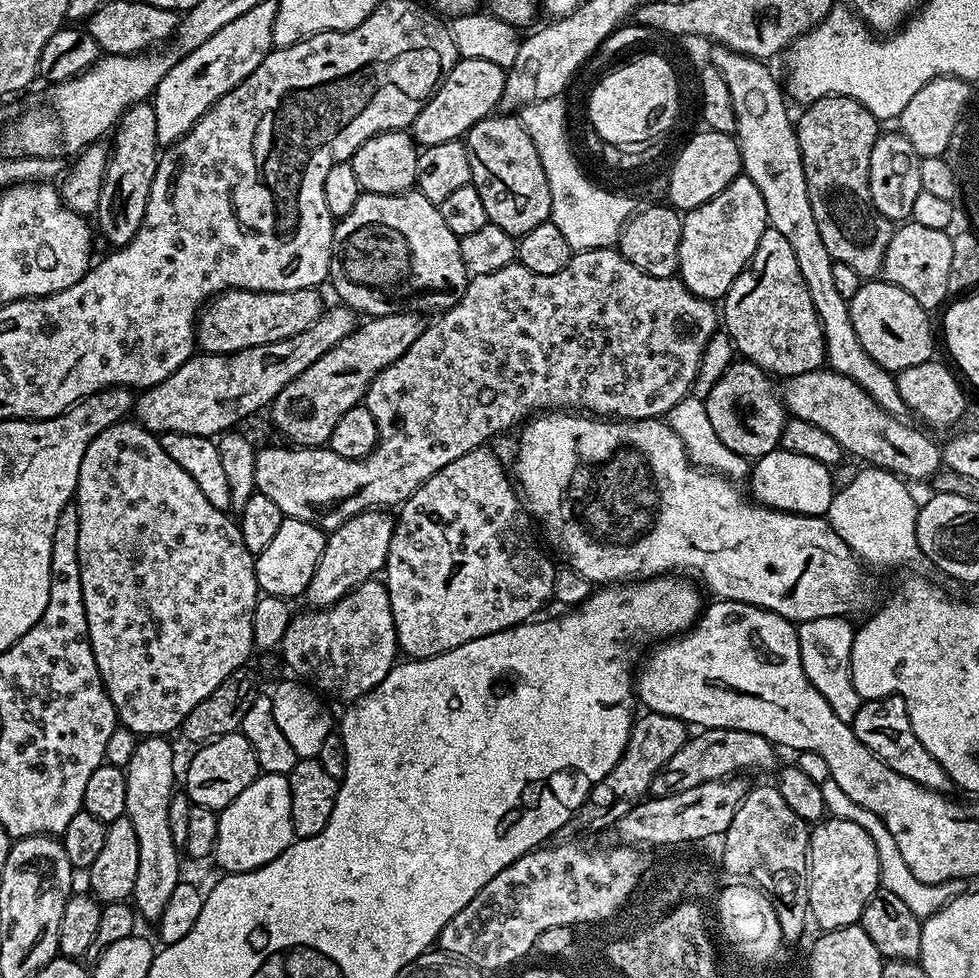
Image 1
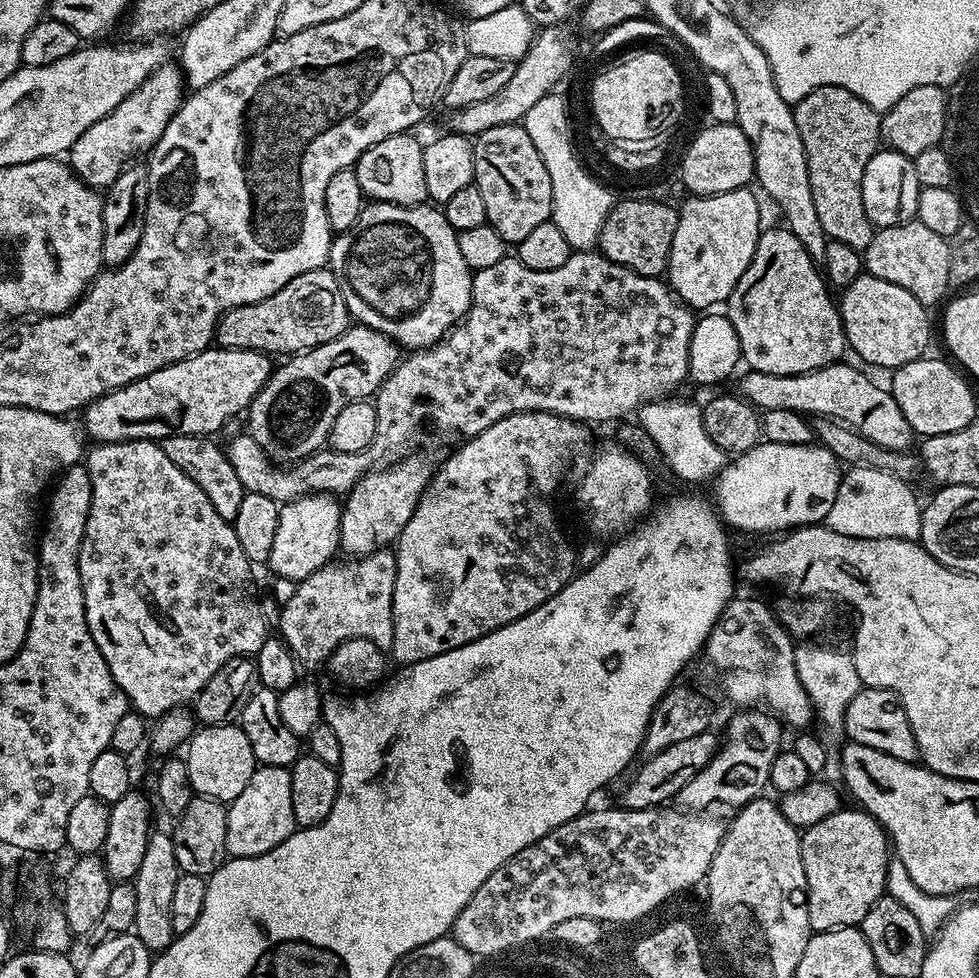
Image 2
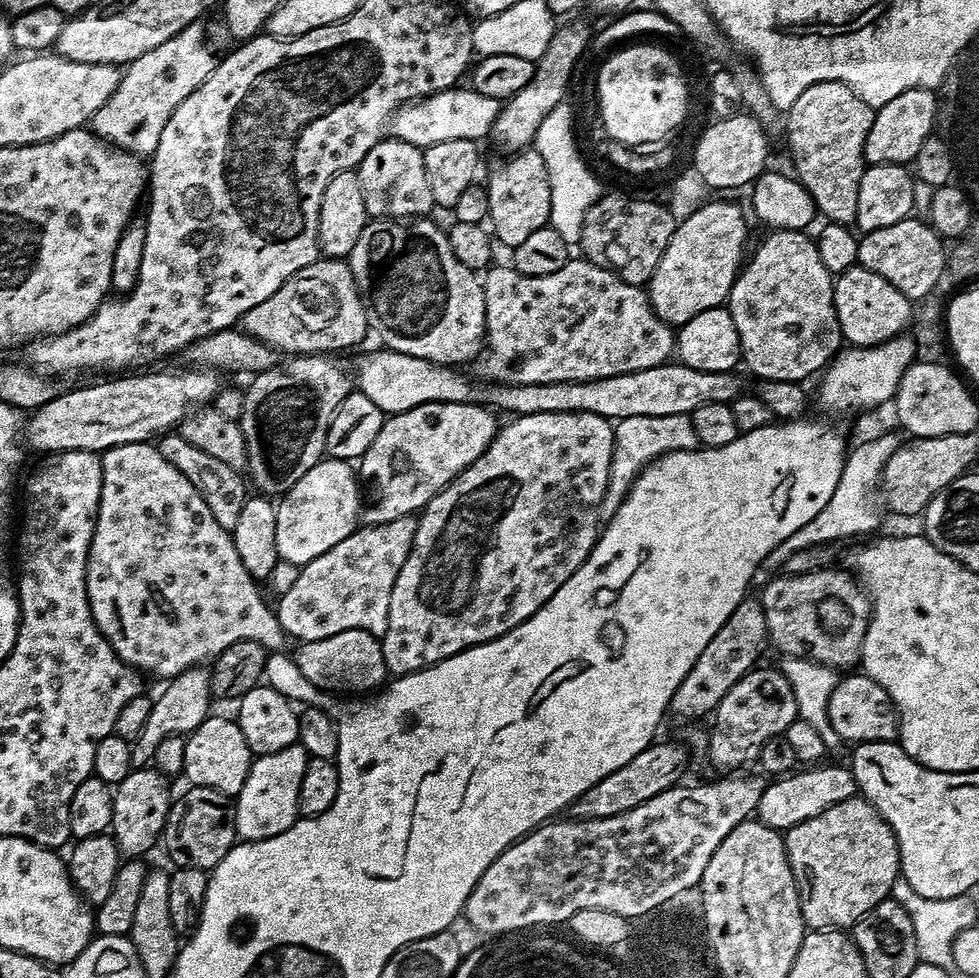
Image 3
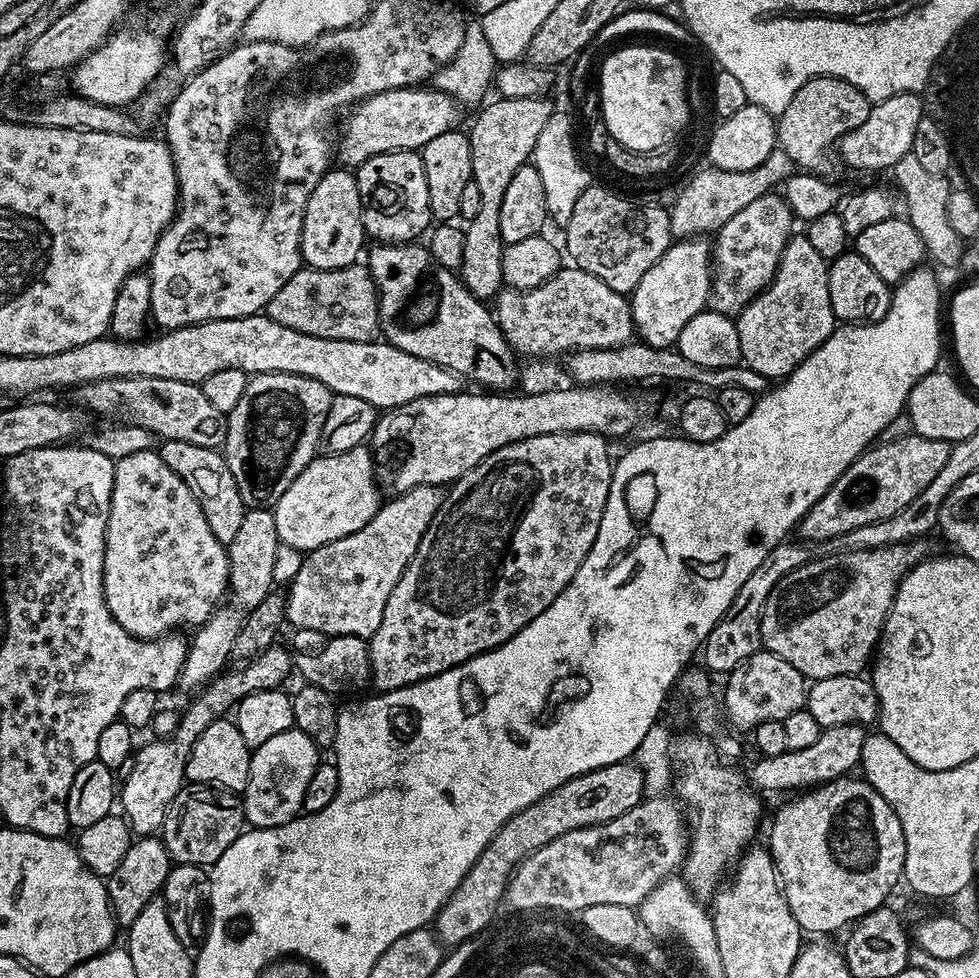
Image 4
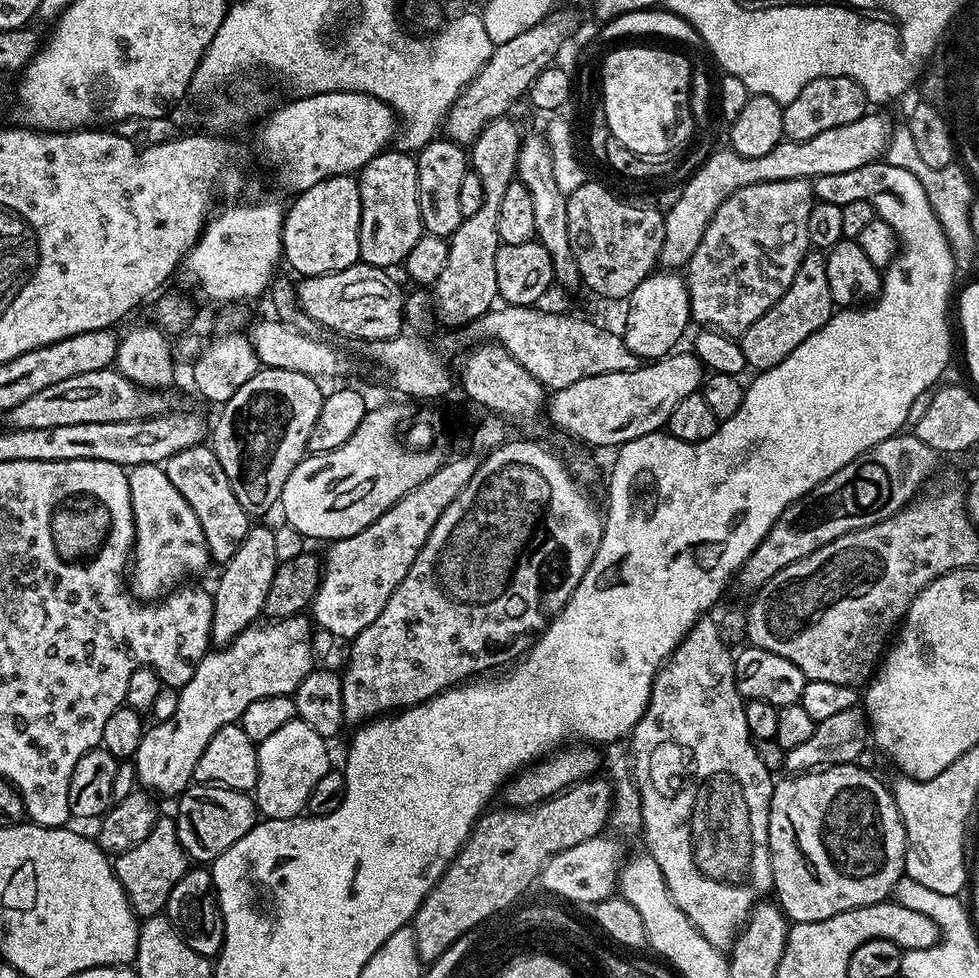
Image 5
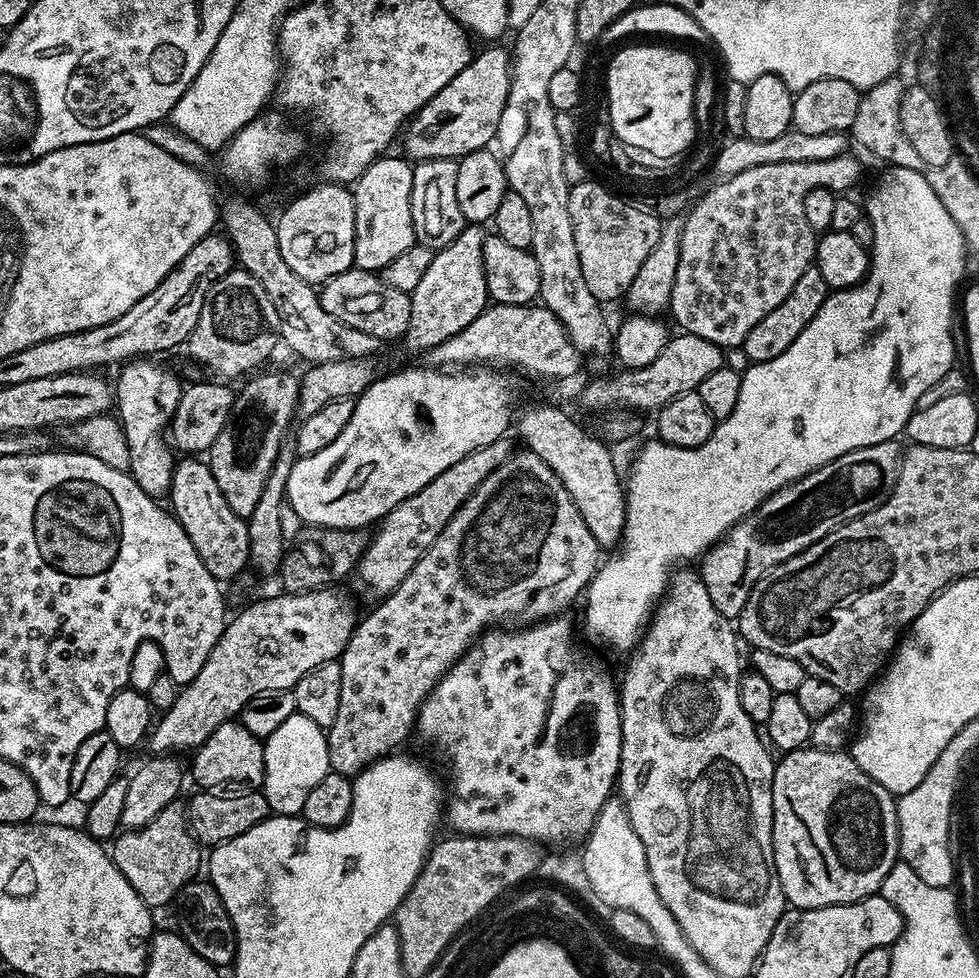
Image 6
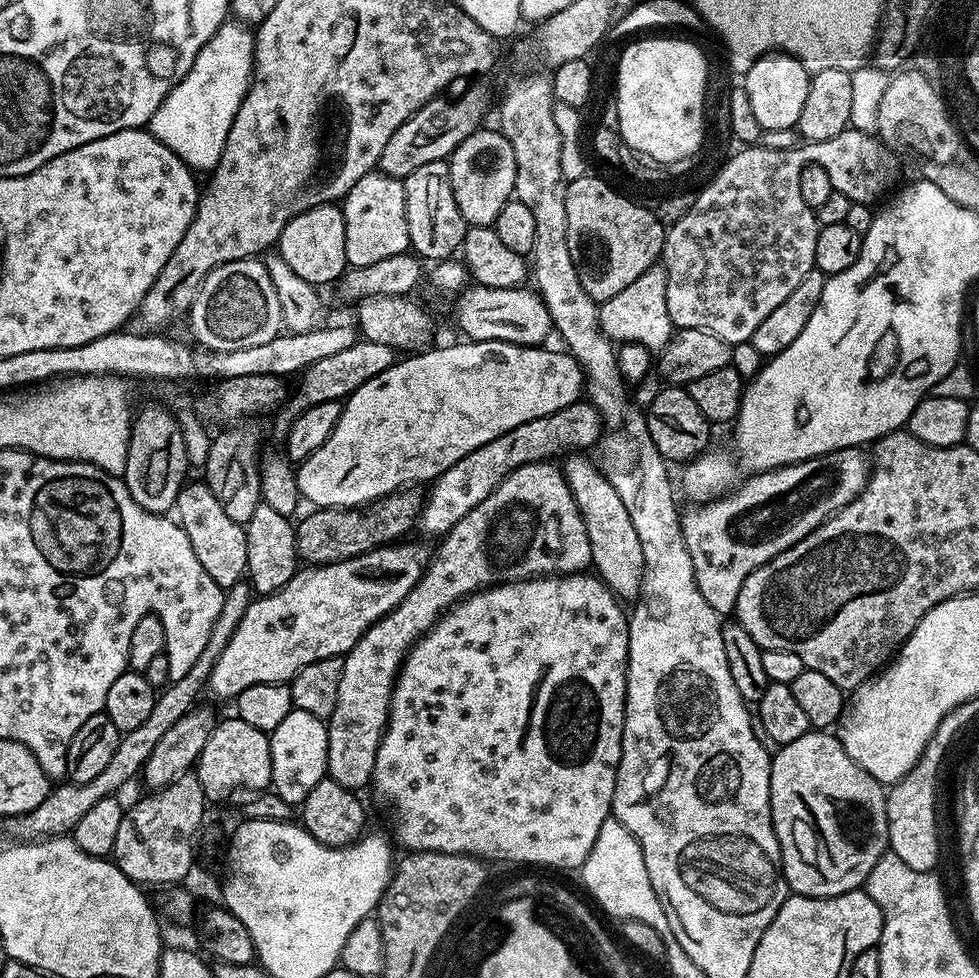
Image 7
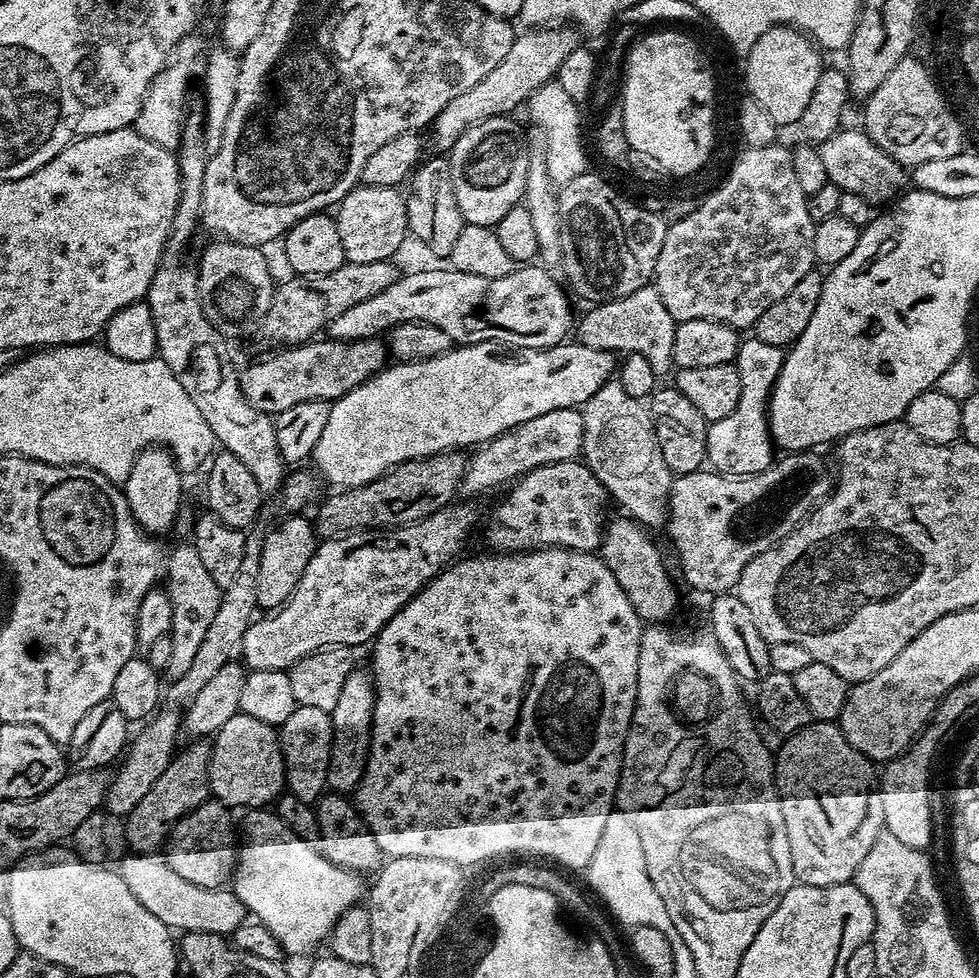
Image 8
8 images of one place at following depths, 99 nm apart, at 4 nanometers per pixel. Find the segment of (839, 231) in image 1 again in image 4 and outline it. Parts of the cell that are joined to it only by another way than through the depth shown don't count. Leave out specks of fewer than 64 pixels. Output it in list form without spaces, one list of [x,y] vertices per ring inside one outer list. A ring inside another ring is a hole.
[[[815,76],[790,98],[790,106],[776,117],[776,143],[800,170],[820,170],[828,160],[828,151],[850,130],[862,126],[872,109],[872,101],[865,98],[850,82],[833,76]]]

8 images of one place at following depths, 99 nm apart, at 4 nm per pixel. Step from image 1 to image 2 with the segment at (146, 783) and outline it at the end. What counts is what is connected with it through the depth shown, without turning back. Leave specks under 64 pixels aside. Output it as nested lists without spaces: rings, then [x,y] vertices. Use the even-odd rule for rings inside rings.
[[[153,831],[148,837],[146,854],[134,881],[138,894],[138,914],[134,914],[134,935],[148,947],[149,953],[159,954],[171,946],[178,933],[170,926],[170,905],[174,898],[174,886],[182,875],[174,858],[174,842],[167,831]]]

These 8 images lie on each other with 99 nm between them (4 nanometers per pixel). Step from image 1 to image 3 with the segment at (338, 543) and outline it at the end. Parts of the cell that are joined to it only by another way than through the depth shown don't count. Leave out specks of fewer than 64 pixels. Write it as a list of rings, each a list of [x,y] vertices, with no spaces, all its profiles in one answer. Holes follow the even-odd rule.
[[[423,404],[422,406],[414,406],[405,412],[391,413],[385,419],[382,430],[378,430],[374,442],[370,442],[370,450],[366,450],[366,454],[361,456],[358,461],[358,483],[360,486],[360,499],[362,501],[360,520],[369,526],[371,524],[394,522],[394,518],[402,518],[403,516],[419,513],[458,473],[465,472],[488,449],[490,442],[496,438],[498,431],[495,415],[497,416],[497,413],[491,407],[482,404]]]

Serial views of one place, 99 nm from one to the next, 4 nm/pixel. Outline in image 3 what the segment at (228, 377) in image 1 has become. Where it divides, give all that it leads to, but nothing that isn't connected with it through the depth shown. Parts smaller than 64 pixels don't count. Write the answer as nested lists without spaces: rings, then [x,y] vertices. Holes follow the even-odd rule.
[[[192,368],[188,372],[144,372],[141,376],[120,376],[117,380],[104,380],[101,384],[88,384],[85,388],[61,391],[50,402],[31,413],[26,420],[26,444],[29,449],[44,454],[62,452],[95,452],[103,454],[108,448],[119,444],[142,444],[155,441],[171,433],[185,416],[197,406],[208,406],[222,389],[215,371]]]

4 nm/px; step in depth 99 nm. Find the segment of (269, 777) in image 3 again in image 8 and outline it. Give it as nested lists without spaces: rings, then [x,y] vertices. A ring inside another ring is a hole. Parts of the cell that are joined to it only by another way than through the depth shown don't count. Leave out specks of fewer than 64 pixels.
[[[297,706],[286,718],[286,722],[279,725],[280,753],[284,755],[284,782],[287,791],[299,800],[309,802],[319,801],[325,795],[328,782],[328,759],[332,749],[332,718],[329,713],[318,710],[314,706]]]

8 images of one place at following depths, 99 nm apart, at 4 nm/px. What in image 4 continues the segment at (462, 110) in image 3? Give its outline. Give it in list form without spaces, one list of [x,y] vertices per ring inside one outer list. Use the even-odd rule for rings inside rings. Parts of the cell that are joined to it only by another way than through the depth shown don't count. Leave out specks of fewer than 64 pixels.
[[[432,86],[379,92],[353,104],[343,117],[338,143],[334,148],[335,155],[341,165],[359,166],[375,155],[390,151],[422,150],[426,142],[430,142],[430,138],[438,138],[438,134],[446,134],[461,127],[460,111],[461,105],[454,97],[437,91]]]

